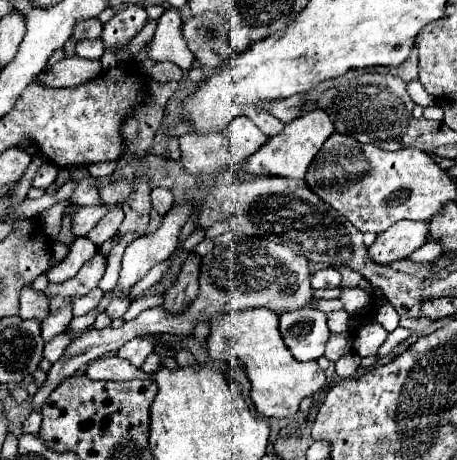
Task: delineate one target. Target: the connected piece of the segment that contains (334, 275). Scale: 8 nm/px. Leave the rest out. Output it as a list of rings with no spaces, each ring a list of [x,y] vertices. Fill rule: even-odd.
[[[322,268],[312,274],[312,288],[338,288],[340,286],[340,272],[338,268]]]

